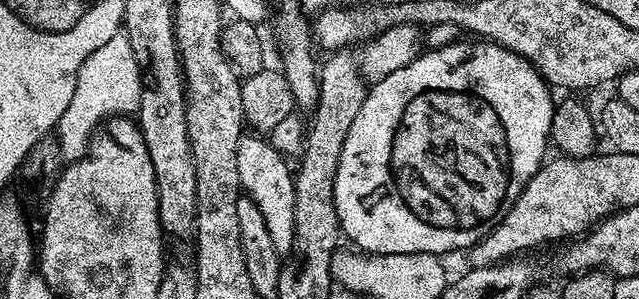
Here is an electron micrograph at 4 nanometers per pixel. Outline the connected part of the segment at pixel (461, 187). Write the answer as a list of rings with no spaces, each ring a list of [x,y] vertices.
[[[462,40],[454,41],[448,46],[440,48],[429,48],[418,53],[415,60],[411,60],[411,64],[407,64],[403,68],[399,68],[399,72],[391,72],[391,76],[387,76],[383,80],[372,83],[368,87],[368,94],[363,100],[363,106],[359,110],[359,114],[351,123],[351,128],[347,134],[347,138],[343,143],[342,155],[339,156],[338,172],[335,176],[334,198],[335,208],[338,210],[338,220],[341,221],[341,232],[346,239],[350,238],[352,245],[366,254],[435,254],[438,256],[446,256],[452,250],[468,251],[470,246],[473,246],[483,236],[491,233],[496,226],[503,220],[503,216],[507,216],[507,212],[511,212],[511,204],[515,204],[515,200],[519,196],[519,192],[523,192],[523,188],[531,180],[531,176],[535,176],[535,172],[540,170],[543,163],[546,161],[545,145],[548,147],[551,142],[551,131],[553,128],[553,111],[555,109],[555,101],[549,93],[551,87],[541,73],[538,72],[523,56],[516,54],[506,46],[498,46],[497,43],[488,40],[469,40],[473,42],[461,42]]]

